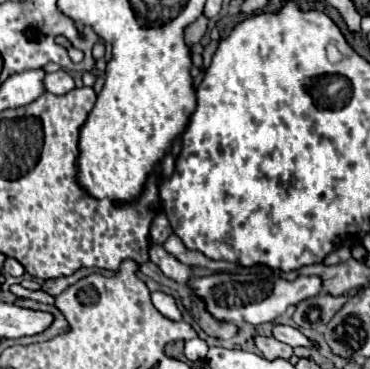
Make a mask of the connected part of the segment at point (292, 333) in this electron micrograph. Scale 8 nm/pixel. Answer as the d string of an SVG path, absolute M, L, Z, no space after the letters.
M275 325L271 333L273 333L273 337L275 337L277 341L287 343L287 345L291 345L291 347L299 347L299 345L303 345L303 347L317 349L317 345L315 345L313 341L309 341L297 327L291 327L291 325Z

